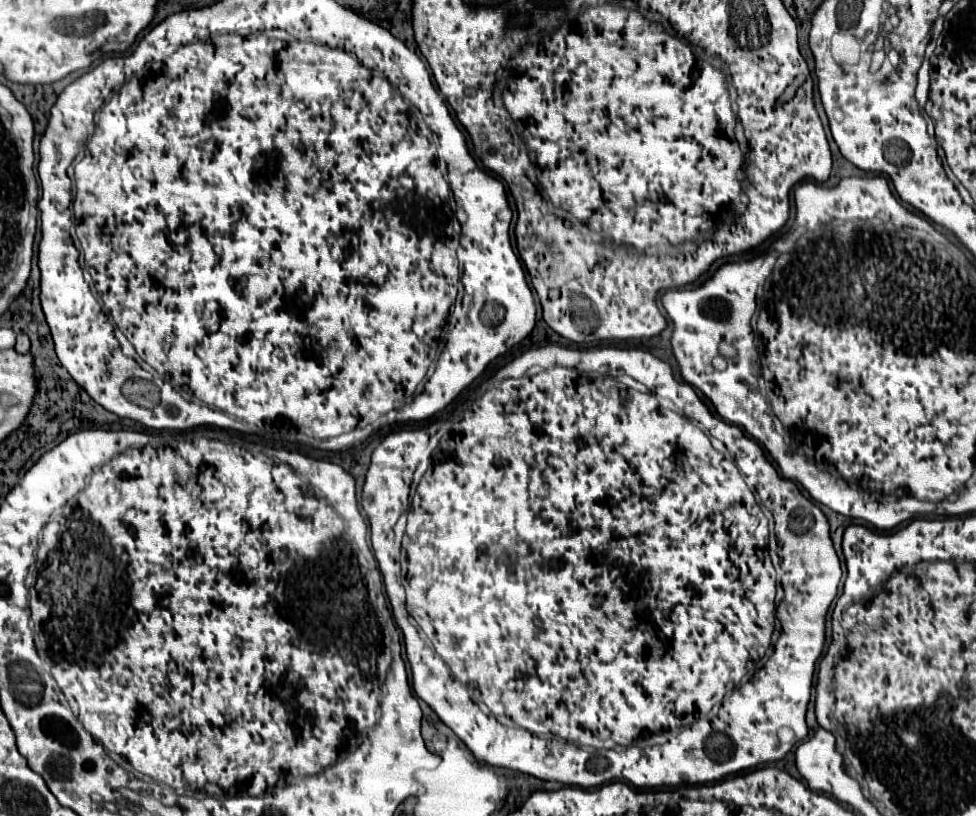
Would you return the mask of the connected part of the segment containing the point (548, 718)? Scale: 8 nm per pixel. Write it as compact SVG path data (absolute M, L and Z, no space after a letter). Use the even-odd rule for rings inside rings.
M547 343L547 344L544 344L544 345L541 345L541 346L538 346L538 347L531 347L531 348L530 348L530 349L528 349L528 350L527 350L527 351L525 351L525 352L524 352L524 353L523 353L523 354L522 354L522 355L520 355L520 356L519 356L519 357L517 357L517 358L516 358L516 359L514 359L514 360L513 360L513 361L511 361L511 362L509 362L509 363L508 363L508 364L506 364L506 365L504 365L504 366L503 366L503 367L502 367L502 368L500 368L500 370L499 370L499 371L498 371L498 372L497 372L497 375L498 375L498 376L499 376L499 378L500 378L500 379L502 379L502 383L500 383L500 385L498 385L498 387L492 387L492 389L488 389L488 391L486 391L486 393L484 393L484 395L480 395L480 397L478 397L478 399L476 399L476 401L472 401L472 403L470 403L470 405L468 405L468 407L466 407L466 409L464 409L464 411L462 411L462 415L460 415L460 421L458 421L458 423L456 423L456 425L454 425L454 429L450 429L450 431L448 431L448 433L444 433L444 435L442 435L442 439L440 439L440 443L438 443L438 447L436 447L436 449L434 449L434 451L432 451L432 463L430 463L430 467L428 467L428 469L427 469L427 467L426 467L426 466L425 466L425 467L424 467L424 466L423 466L423 465L422 465L422 466L420 466L420 467L418 467L418 461L420 461L420 455L422 455L422 453L424 453L424 449L426 449L426 447L428 447L428 441L430 441L430 437L424 437L424 435L426 435L426 433L424 433L424 429L404 429L404 431L398 431L398 433L392 433L392 435L388 435L388 437L386 437L386 439L384 439L384 441L382 441L382 443L380 443L380 445L378 445L378 447L376 447L376 449L374 449L374 453L372 453L372 461L370 461L370 467L368 467L368 473L366 473L366 483L364 483L364 489L362 489L362 509L364 509L364 511L366 511L366 517L368 517L368 523L370 523L370 533L372 533L372 535L370 535L370 537L372 537L372 549L374 549L374 555L376 555L376 561L378 561L378 567L380 567L380 571L382 571L382 577L384 577L384 587L386 587L386 595L388 595L388 599L390 599L390 607L392 607L392 615L394 615L394 619L396 619L396 625L398 625L398 627L400 627L400 631L402 631L402 635L404 635L404 647L406 647L406 657L408 657L408 663L410 663L410 669L412 669L412 685L414 685L414 691L416 691L416 695L418 695L418 697L420 697L420 699L422 699L422 701L426 701L426 703L428 703L428 705L430 705L430 707L432 707L432 711L434 711L434 713L436 713L436 715L438 715L438 717L440 717L440 721L442 721L442 723L446 723L446 725L448 725L448 727L450 727L450 729L452 729L452 731L454 731L454 733L456 733L456 735L458 735L458 737L460 737L460 739L462 739L462 741L464 741L464 745L466 745L466 747L468 747L468 749L470 749L470 751L472 751L472 753L474 753L474 757L478 757L478 761L484 761L484 763L486 763L486 765L492 765L492 767L504 767L504 769L512 769L512 771L520 771L520 773L526 773L526 775L532 775L532 777L538 777L538 779L544 779L544 781L558 781L558 783L564 783L564 785L578 785L578 787L582 787L582 789L592 789L592 787L598 787L598 785L602 785L602 783L608 783L608 781L626 781L626 783L632 783L632 785L636 785L636 787L648 787L648 789L652 789L652 787L684 787L684 785L702 785L702 783L712 783L712 781L720 781L720 779L724 779L724 777L728 777L728 775L734 775L734 773L740 773L740 771L746 771L746 769L754 769L754 767L758 767L758 765L762 765L762 763L768 763L768 761L778 761L778 759L782 759L782 757L784 757L784 755L786 755L786 753L788 753L788 751L790 751L790 749L792 749L792 743L780 743L780 739L778 739L778 729L780 729L780 727L790 727L790 729L792 729L792 731L794 731L794 741L802 741L802 739L804 739L804 737L806 737L806 735L808 735L808 729L806 729L806 705L808 705L808 701L810 701L810 691L812 691L812 677L814 677L814 669L816 669L816 661L818 661L818 659L820 659L820 655L822 655L822 647L824 647L824 621L826 621L826 613L828 613L828 607L830 607L830 603L832 603L832 601L834 601L834 597L836 597L836 591L838 591L838 583L840 583L840 577L842 577L842 569L840 569L840 559L838 559L838 555L836 555L836 551L834 551L834 545L832 545L832 539L830 539L830 527L828 527L828 521L826 521L826 517L824 517L824 513L822 513L822 511L820 511L820 509L818 509L818 505L814 505L814 503L812 503L812 501L810 501L810 499L808 499L808 497L804 497L804 495L802 495L802 493L800 493L800 489L798 489L798 485L796 485L796 483L794 483L794 481L790 481L790 479L784 479L784 477L780 477L780 475L778 475L778 471L776 471L776 467L774 467L774 465L772 465L772 463L770 463L770 461L768 461L768 457L766 457L766 455L764 455L764 451L762 451L762 447L760 447L760 445L758 445L758 443L756 443L756 441L752 441L752 439L750 439L750 437L748 437L748 435L746 435L746 433L744 433L744 431L742 431L742 429L740 429L740 427L736 427L736 425L732 425L732 423L726 423L726 421L722 421L722 419L720 419L720 417L716 417L716 415L714 415L714 413L712 413L712 411L710 411L710 407L708 407L708 405L706 405L706 403L704 403L704 401L702 401L702 399L700 399L700 397L698 397L698 395L696 395L696 389L694 389L694 387L692 387L692 385L688 385L688 383L680 383L680 381L676 381L676 377L674 377L674 371L672 371L672 367L670 367L670 365L668 365L668 363L664 363L664 361L662 361L662 359L658 359L658 357L654 357L654 355L653 355L653 354L652 354L652 353L650 353L650 352L649 352L649 351L648 351L648 350L643 350L643 349L642 349L642 348L619 348L619 347L611 347L611 346L610 346L610 347L600 347L600 348L599 348L599 347L592 347L592 348L584 348L584 349L595 349L595 350L591 350L591 351L581 351L581 350L573 350L573 348L570 348L570 347L566 347L566 346L561 346L561 345L559 345L559 344L556 344L556 343ZM620 375L628 375L628 377L632 377L632 379L634 379L634 381L640 381L640 383L642 383L642 385L644 385L644 387L646 387L646 391L638 391L638 389L632 389L632 387L628 387L628 385L624 385L624 383L622 383L622 381L618 381L618 377L620 377ZM406 433L420 433L420 449L406 449ZM708 435L712 435L712 437L716 437L716 439L720 439L720 441L722 441L722 443L724 443L724 445L726 445L726 449L728 449L728 453L730 453L730 455L732 455L732 457L730 457L730 459L726 459L726 457L724 457L724 455L722 455L722 453L720 453L720 451L716 451L716 449L714 449L714 447L712 447L712 443L710 443L710 439L708 439ZM410 483L412 483L412 484L411 484L411 495L412 495L412 496L413 496L413 495L414 495L414 494L415 494L415 493L416 493L416 491L418 491L418 497L420 497L420 499L414 499L414 503L410 503L410 507L408 507L408 493L410 493ZM752 489L756 489L756 493L758 493L758 495L760 495L760 499L762 499L762 502L763 502L763 504L764 504L764 505L765 505L765 506L766 506L766 507L768 507L768 509L770 509L770 511L772 511L772 515L773 515L773 519L774 519L774 529L773 529L773 531L772 531L772 532L771 532L771 536L769 536L769 544L768 544L768 519L766 519L766 515L764 515L764 513L762 513L762 509L760 509L760 505L758 505L758 503L756 503L756 497L754 497L754 493L752 493ZM776 615L777 615L777 618L778 618L778 621L780 621L780 625L782 625L782 633L780 633L780 639L778 639L778 638L779 638L779 631L778 631L778 630L775 630L775 631L774 631L774 623L776 623ZM772 631L774 631L774 632L773 632L773 634L772 634L772 636L771 636L771 642L772 642L772 643L775 643L775 642L776 642L776 641L777 641L777 640L778 640L778 643L776 643L776 647L774 647L774 653L772 653L772 657L770 657L770 659L768 659L768 658L769 658L769 656L765 656L765 657L764 657L764 655L769 655L769 654L770 654L770 653L771 653L771 650L770 650L770 649L769 649L769 650L768 650L768 647L770 647L770 633L772 633ZM754 665L756 665L756 666L758 666L758 668L761 668L761 667L762 667L762 669L760 669L760 671L756 671L756 673L754 673L754 679L750 679L750 681L748 681L748 683L744 683L744 685L742 685L742 687L740 687L740 689L734 689L734 687L736 687L736 685L738 685L738 683L740 683L740 681L742 681L742 677L744 677L744 675L746 675L746 673L748 673L748 671L750 671L750 669L754 669ZM662 731L678 731L678 735L676 735L676 737L674 737L674 739L670 739L670 741L668 741L668 743L666 743L666 745L644 745L644 739L648 739L648 737L652 737L652 735L656 735L656 733L662 733Z

